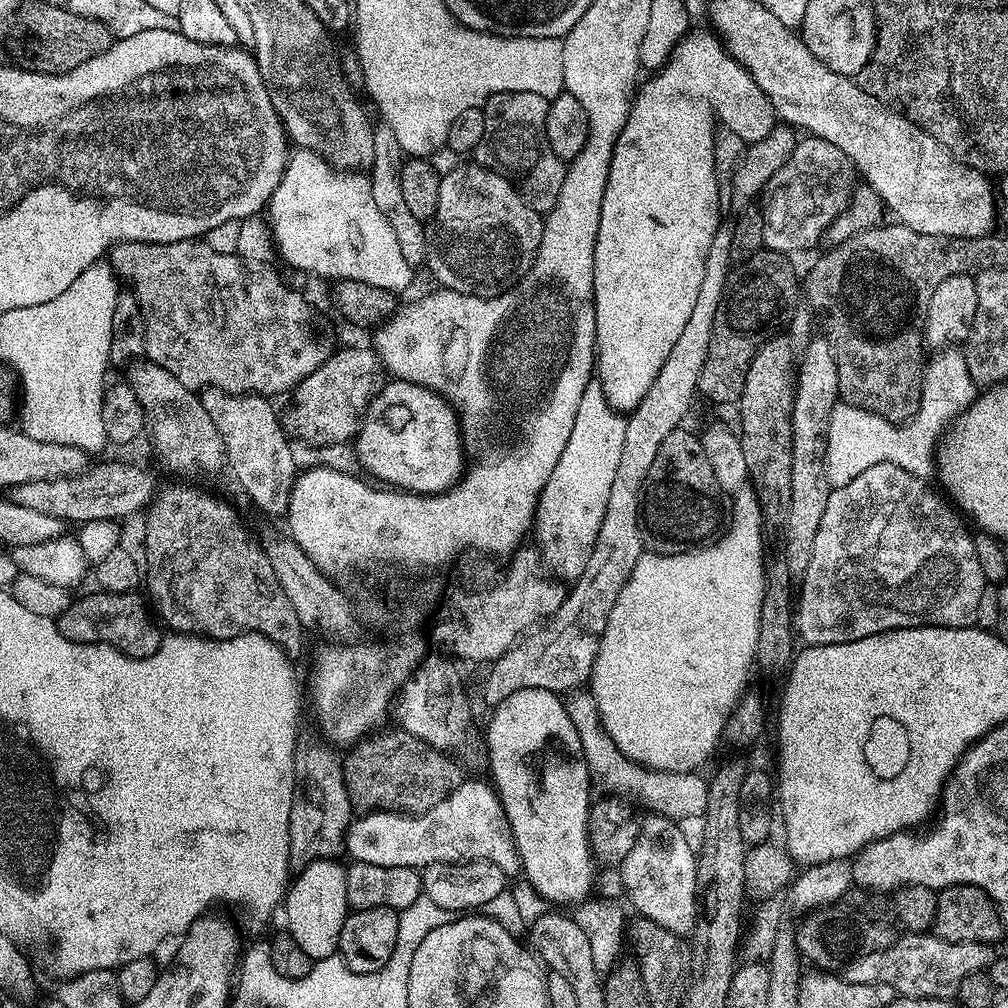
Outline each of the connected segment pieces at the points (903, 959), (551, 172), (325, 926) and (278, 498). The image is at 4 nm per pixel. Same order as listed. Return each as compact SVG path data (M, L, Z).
M931 931L903 935L897 935L890 946L855 960L846 979L855 984L885 984L902 996L946 1000L955 997L966 974L985 971L994 959L993 949L987 944L944 940Z
M496 92L484 101L482 111L484 129L482 142L478 142L474 153L475 163L508 177L536 212L551 212L554 202L558 202L558 190L562 190L566 164L554 154L546 138L548 100L542 94L529 92Z
M333 858L308 864L295 875L282 901L282 916L284 912L288 919L287 935L292 936L314 962L337 955L342 926L350 911L346 898L346 868L340 862Z
M210 387L203 389L199 397L224 443L227 467L230 472L232 468L237 482L244 487L245 494L266 515L283 517L288 511L288 499L298 475L298 467L296 468L296 460L292 457L289 437L281 417L272 409L273 401L259 394L227 392Z

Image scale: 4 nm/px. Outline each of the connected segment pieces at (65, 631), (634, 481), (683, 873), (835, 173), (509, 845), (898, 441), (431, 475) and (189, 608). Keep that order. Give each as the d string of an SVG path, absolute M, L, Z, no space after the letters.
M95 591L89 596L77 595L69 608L55 619L56 629L66 637L68 643L106 644L109 649L124 652L135 660L153 656L160 649L162 628L154 619L145 597L140 597L136 592Z
M721 226L716 231L714 242L710 242L702 287L698 289L698 299L694 301L694 310L686 327L678 342L674 342L666 362L662 362L662 370L658 370L650 390L646 390L646 398L638 402L626 419L622 458L618 458L618 471L610 485L610 499L606 501L606 514L602 514L602 526L598 526L592 556L579 578L567 589L562 606L548 617L543 627L525 635L509 652L491 661L489 668L492 669L484 680L484 700L488 706L501 704L510 698L510 694L514 694L514 690L541 688L557 694L571 694L589 683L610 610L614 608L614 602L618 600L618 594L622 592L622 586L626 586L630 574L637 571L639 564L636 563L642 560L640 492L644 488L646 474L650 474L650 466L666 434L685 423L684 415L692 404L692 396L697 395L702 362L708 360L708 353L714 348L714 322L720 314L722 294L733 263L731 241L731 227Z
M659 814L643 817L640 833L630 846L626 858L620 861L618 871L624 883L627 903L637 908L639 915L681 938L691 937L696 929L698 893L696 891L697 849L684 837L679 823Z
M808 134L786 158L786 166L768 180L760 204L764 218L764 248L770 252L804 252L824 239L824 232L837 216L848 211L852 194L858 187L856 165L838 146Z
M472 778L465 779L464 783L458 786L458 790L454 790L446 798L442 798L442 802L438 802L438 806L434 806L428 812L423 812L420 816L410 816L394 811L383 810L368 810L363 814L357 815L349 824L347 833L344 838L344 847L347 855L352 855L351 859L358 864L369 864L370 866L394 866L398 868L415 868L423 870L430 867L432 864L463 864L469 860L484 860L488 864L498 866L498 870L502 870L505 877L512 878L512 875L517 875L520 872L520 859L516 853L516 847L512 841L512 829L508 826L508 819L504 817L504 811L500 806L500 800L496 797L496 790L485 779L472 780Z
M953 346L935 353L936 356L924 365L924 381L920 387L919 409L912 419L902 424L894 424L880 415L862 410L852 404L839 401L830 418L827 434L827 453L825 454L825 472L831 487L840 488L869 469L870 466L892 464L901 466L907 473L926 480L935 473L935 452L946 429L959 419L961 412L972 404L978 395L978 386L970 378L966 358L959 347Z
M395 378L377 391L360 421L360 431L354 437L354 451L361 469L385 480L385 485L405 492L431 494L446 492L459 481L466 467L464 441L460 439L460 421L455 408L432 388Z
M163 488L159 489L158 495L152 500L150 507L147 509L148 526L144 530L144 552L148 555L148 564L146 560L146 588L148 584L149 593L147 592L147 595L150 597L150 604L155 615L162 621L163 627L176 634L207 636L210 640L233 640L234 637L243 636L246 632L261 632L262 635L270 638L279 646L283 652L287 652L289 657L296 658L296 655L304 648L306 629L301 624L298 614L294 614L294 606L290 606L290 598L286 598L286 590L282 590L282 586L278 582L278 574L274 574L274 566L270 566L267 551L261 545L259 548L244 533L244 528L240 525L235 510L226 501L219 500L218 497L211 496L210 493L203 492L200 488Z

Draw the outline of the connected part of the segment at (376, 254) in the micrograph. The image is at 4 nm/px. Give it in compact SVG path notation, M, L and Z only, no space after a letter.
M296 148L288 157L287 165L266 209L271 237L278 256L300 272L325 276L328 282L353 280L370 282L386 290L403 294L412 284L413 267L402 256L394 230L386 222L373 199L369 177L360 170L341 170L327 164L318 154L305 148Z

